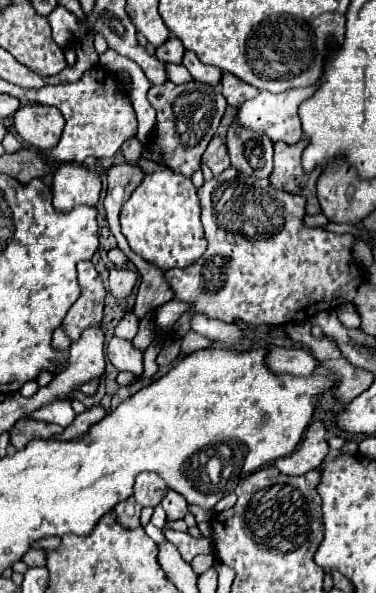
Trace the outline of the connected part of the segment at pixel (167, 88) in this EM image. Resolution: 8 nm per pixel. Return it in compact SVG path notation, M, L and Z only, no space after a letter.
M164 81L162 85L152 85L148 89L148 101L156 109L156 127L150 135L152 145L158 147L166 165L186 177L192 177L196 171L200 171L202 153L214 137L226 109L226 99L220 87L212 87L200 81L188 81L182 85Z

